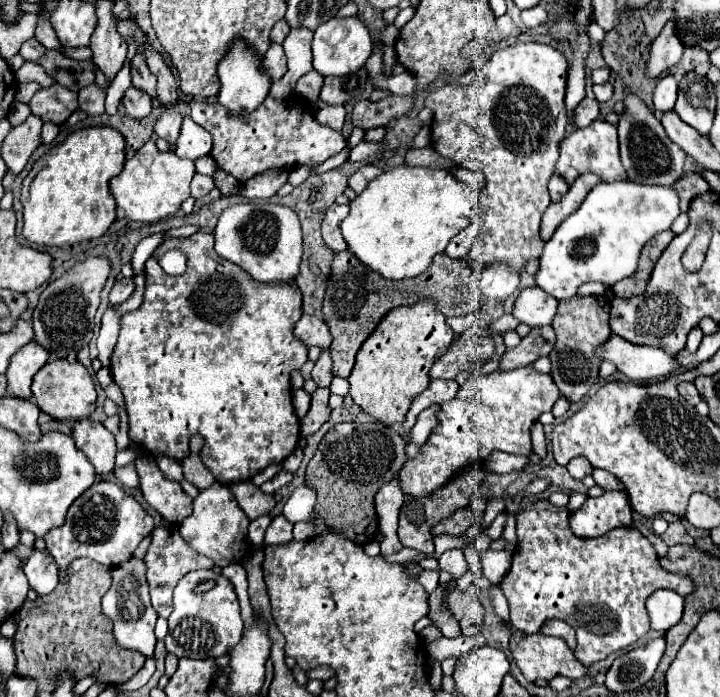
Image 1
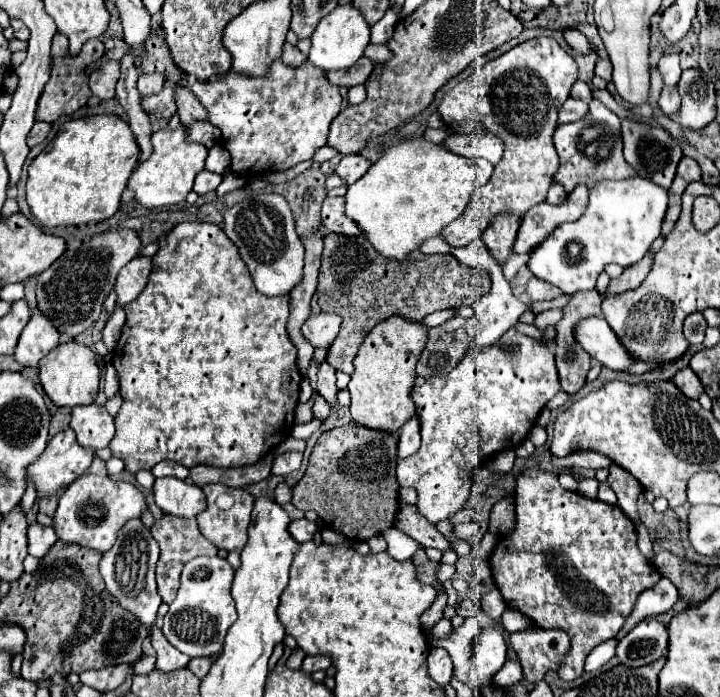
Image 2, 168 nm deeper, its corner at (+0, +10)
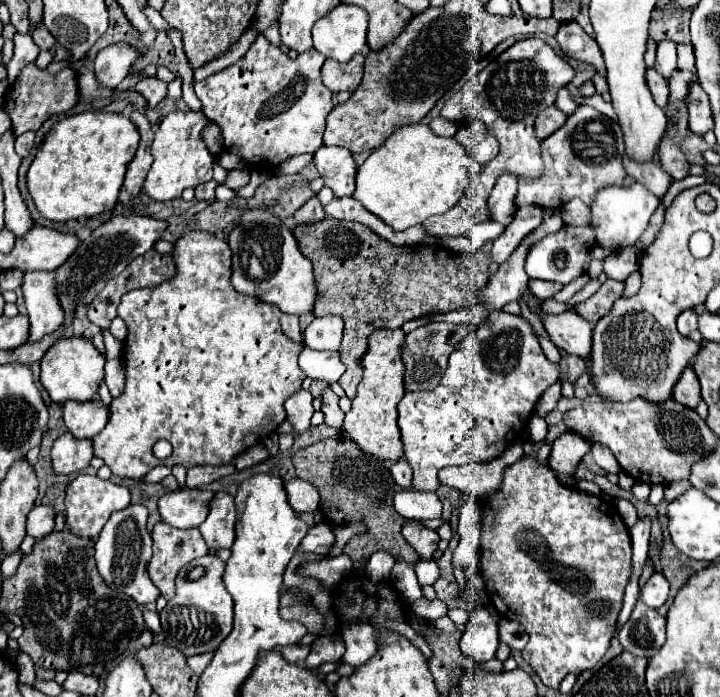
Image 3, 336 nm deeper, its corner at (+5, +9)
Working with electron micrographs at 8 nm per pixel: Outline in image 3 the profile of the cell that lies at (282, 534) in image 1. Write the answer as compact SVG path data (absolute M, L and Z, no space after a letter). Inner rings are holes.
M316 523L308 535L302 539L300 549L302 551L310 551L310 553L318 553L318 555L328 555L332 545L334 545L336 537L332 533L332 529L324 523Z

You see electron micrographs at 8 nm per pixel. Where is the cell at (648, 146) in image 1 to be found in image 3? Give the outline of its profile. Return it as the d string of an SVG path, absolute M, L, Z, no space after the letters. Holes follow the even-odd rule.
M624 155L624 169L634 181L642 183L658 199L662 199L670 187L670 177L660 169L658 157L650 163L634 163Z

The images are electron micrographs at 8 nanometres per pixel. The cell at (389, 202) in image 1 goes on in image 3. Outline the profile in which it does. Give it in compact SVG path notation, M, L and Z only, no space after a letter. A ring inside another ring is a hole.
M414 123L400 127L394 135L390 135L382 147L370 153L370 157L358 167L356 171L356 191L354 199L358 199L370 213L378 215L384 223L394 227L394 231L404 231L412 225L424 223L428 217L436 213L444 213L450 207L458 203L458 199L464 195L464 189L470 183L468 167L474 159L470 159L470 153L458 143L454 137L438 137L432 133L432 129L424 123Z

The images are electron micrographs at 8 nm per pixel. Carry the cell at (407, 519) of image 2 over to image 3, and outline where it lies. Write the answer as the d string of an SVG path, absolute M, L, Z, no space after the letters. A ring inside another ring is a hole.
M408 521L402 529L402 535L414 547L414 551L422 561L430 561L434 551L438 549L438 541L440 541L438 533L422 527L418 521Z

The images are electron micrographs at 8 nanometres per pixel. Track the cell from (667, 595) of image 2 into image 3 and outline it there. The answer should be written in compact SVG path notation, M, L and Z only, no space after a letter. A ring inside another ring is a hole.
M654 573L648 583L644 585L642 589L642 601L648 605L648 607L654 607L658 609L660 605L664 605L664 601L668 599L668 581L662 573Z

